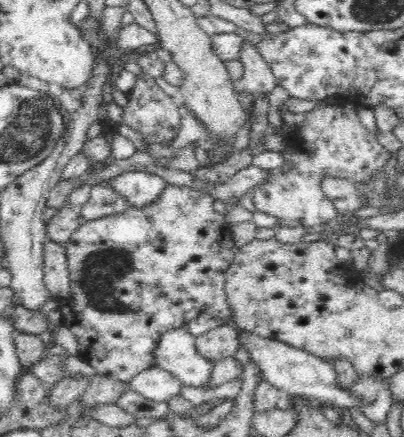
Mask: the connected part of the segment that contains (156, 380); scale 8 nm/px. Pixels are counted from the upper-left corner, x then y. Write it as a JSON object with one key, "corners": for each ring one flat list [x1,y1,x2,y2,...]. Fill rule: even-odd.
{"corners":[[156,366,140,371,140,374,136,374,130,381,130,387,133,392,156,402,168,402,168,400,172,400,175,396,181,396,184,386,180,379,170,374,167,370]]}

